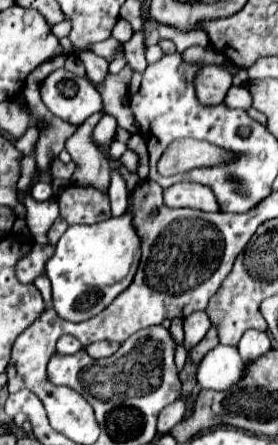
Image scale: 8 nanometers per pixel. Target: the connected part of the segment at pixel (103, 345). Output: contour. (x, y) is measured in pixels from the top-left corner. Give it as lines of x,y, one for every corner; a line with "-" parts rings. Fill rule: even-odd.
97,341
97,343
91,343
87,347
87,353
95,359
101,359
101,357
109,357
113,355
115,351
119,349
119,343
111,343
111,341

